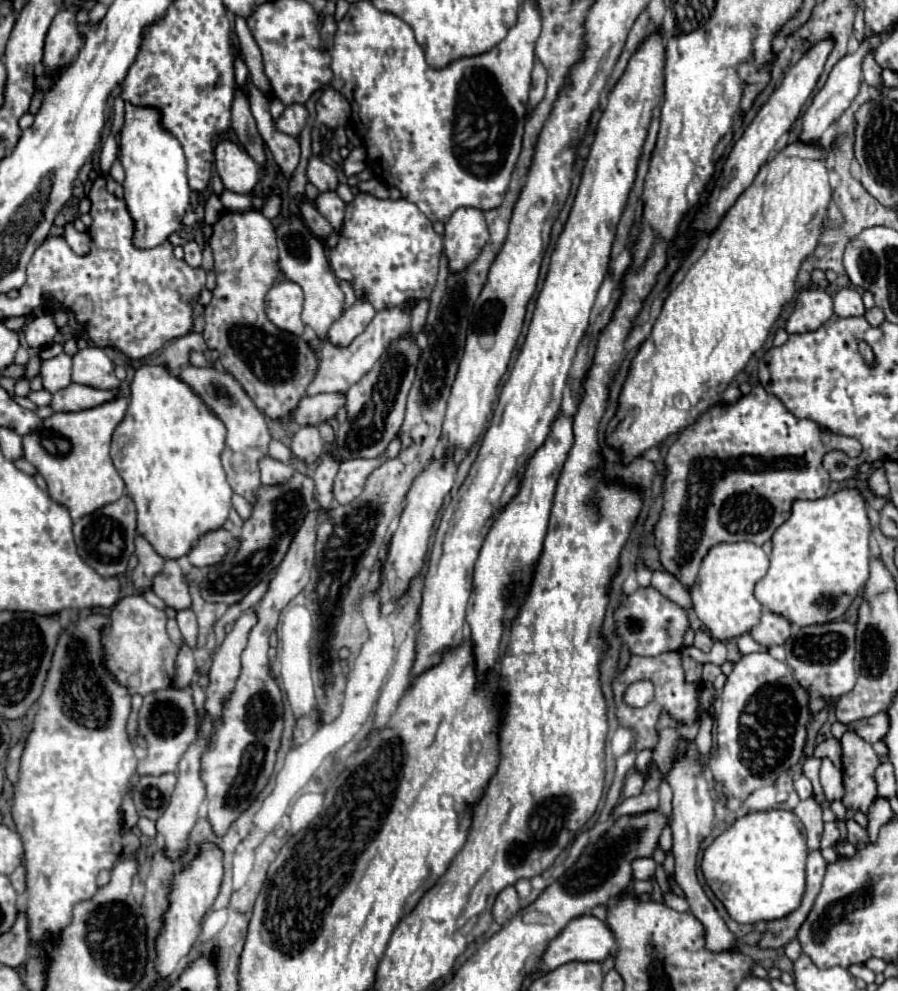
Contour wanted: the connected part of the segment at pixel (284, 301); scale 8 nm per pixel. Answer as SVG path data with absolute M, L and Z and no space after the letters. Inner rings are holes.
M279 281L275 283L265 297L265 315L279 329L301 335L305 325L301 321L303 309L303 291L297 283Z

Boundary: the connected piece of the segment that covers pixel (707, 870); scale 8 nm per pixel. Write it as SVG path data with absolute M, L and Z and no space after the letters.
M773 809L759 811L739 817L729 829L725 829L715 841L705 849L701 871L705 883L715 893L715 897L725 905L731 919L737 923L755 923L755 921L771 921L781 919L799 907L803 891L805 891L805 861L807 861L807 845L803 835L803 825L791 811Z

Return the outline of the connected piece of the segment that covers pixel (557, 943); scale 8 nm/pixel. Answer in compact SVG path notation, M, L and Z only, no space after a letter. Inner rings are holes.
M581 915L567 923L567 927L549 941L541 955L541 963L547 969L555 969L569 961L603 961L615 947L605 921Z

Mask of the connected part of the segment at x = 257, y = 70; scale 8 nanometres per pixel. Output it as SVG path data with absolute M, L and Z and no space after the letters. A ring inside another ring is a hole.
M241 15L235 17L235 35L237 35L237 43L239 43L239 49L241 49L241 55L243 55L243 61L247 63L249 67L249 73L253 77L253 83L269 95L271 87L267 83L267 77L263 75L263 63L261 63L261 51L245 23L245 19Z

